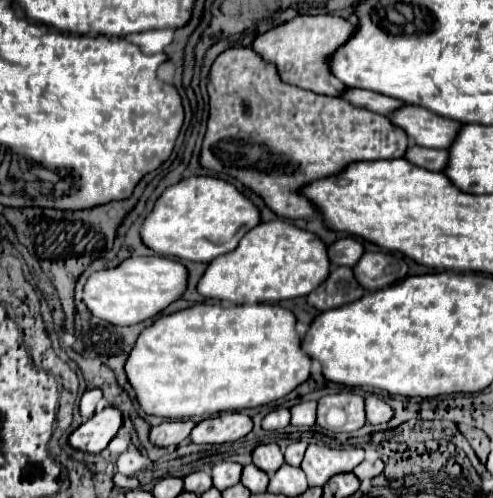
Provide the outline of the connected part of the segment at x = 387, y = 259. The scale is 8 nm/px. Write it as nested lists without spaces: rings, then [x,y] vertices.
[[[365,252],[353,266],[355,280],[365,290],[379,290],[407,276],[407,262],[401,256],[383,252]]]

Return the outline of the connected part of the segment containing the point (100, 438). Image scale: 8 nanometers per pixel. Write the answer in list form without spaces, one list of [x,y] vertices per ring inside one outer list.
[[[103,408],[101,412],[93,414],[87,422],[83,422],[77,430],[73,430],[67,438],[67,444],[75,450],[83,450],[89,454],[99,454],[111,438],[121,428],[121,412],[117,408]]]

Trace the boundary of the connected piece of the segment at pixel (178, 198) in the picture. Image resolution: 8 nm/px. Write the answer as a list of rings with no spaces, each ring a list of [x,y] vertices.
[[[191,176],[165,188],[165,192],[157,198],[153,210],[147,214],[145,222],[141,224],[139,236],[141,236],[141,242],[159,256],[209,264],[213,258],[233,250],[241,240],[241,234],[245,234],[257,224],[259,224],[257,208],[233,184],[213,176]]]

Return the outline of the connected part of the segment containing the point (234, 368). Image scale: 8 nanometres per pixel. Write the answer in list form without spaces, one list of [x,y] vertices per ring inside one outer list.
[[[195,304],[185,310],[159,316],[135,340],[127,360],[125,374],[135,392],[141,410],[149,416],[161,418],[203,418],[219,412],[245,410],[269,404],[283,398],[293,388],[303,384],[309,376],[311,358],[299,348],[299,334],[295,332],[295,316],[273,304],[253,306],[221,306]]]

